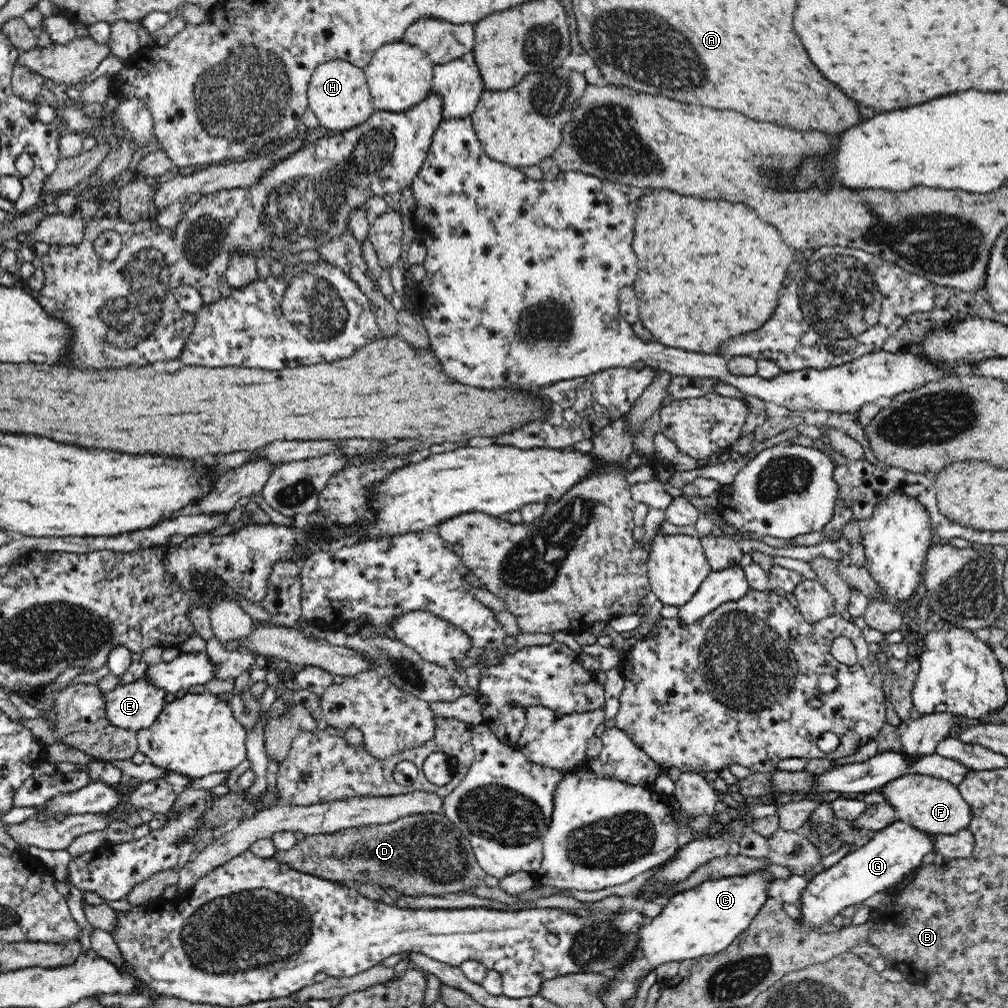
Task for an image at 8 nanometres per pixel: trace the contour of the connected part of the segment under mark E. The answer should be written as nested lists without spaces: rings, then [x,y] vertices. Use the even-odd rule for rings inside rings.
[[[146,679],[132,682],[132,684],[124,684],[124,686],[120,685],[104,696],[106,717],[110,724],[119,729],[136,732],[147,729],[156,722],[158,715],[163,711],[162,708],[165,708],[165,696],[164,690],[151,686],[149,680]]]

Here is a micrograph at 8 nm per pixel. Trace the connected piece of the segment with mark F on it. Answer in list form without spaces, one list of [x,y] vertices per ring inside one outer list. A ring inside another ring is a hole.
[[[907,774],[895,778],[881,788],[885,800],[895,807],[900,821],[922,833],[956,835],[968,830],[973,810],[961,795],[959,788],[951,782],[928,774]]]

